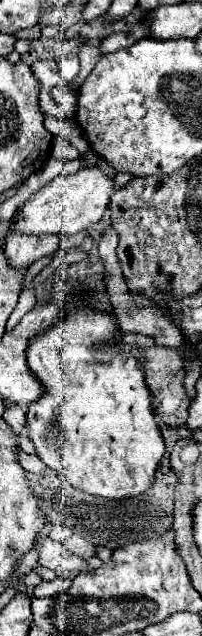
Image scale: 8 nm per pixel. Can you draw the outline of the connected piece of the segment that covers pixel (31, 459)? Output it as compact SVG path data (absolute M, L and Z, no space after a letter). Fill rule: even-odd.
M20 452L20 462L24 464L24 468L32 474L40 474L40 472L48 472L50 468L36 456L36 454L24 454Z

